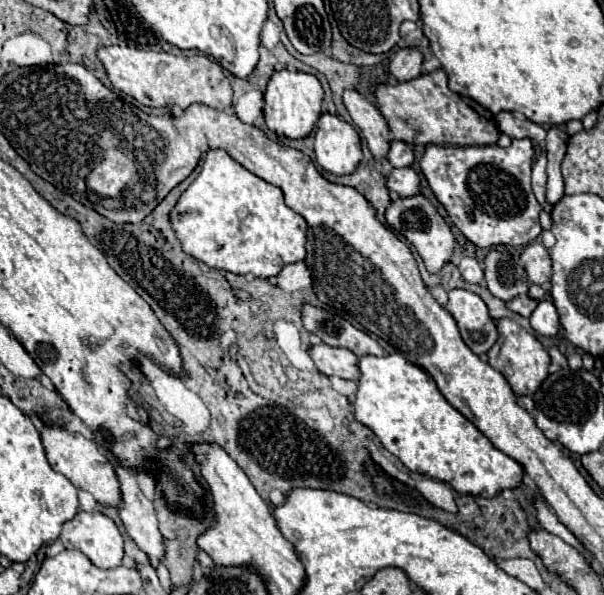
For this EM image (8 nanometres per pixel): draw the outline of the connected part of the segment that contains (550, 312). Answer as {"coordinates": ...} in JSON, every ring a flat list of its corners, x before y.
{"coordinates":[[549,298,539,300,537,308,529,316,529,322,531,322,531,328,541,336,555,336,561,328,557,308,553,306,553,302]]}

